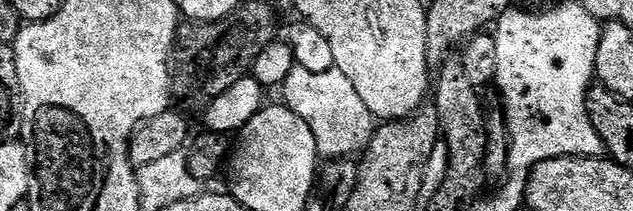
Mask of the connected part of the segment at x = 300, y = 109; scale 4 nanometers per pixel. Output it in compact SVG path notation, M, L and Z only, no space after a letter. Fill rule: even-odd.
M296 64L289 78L282 85L283 105L289 106L314 132L316 149L325 159L347 159L361 153L372 138L374 119L372 113L362 104L362 96L354 84L335 68L324 71L310 71Z

